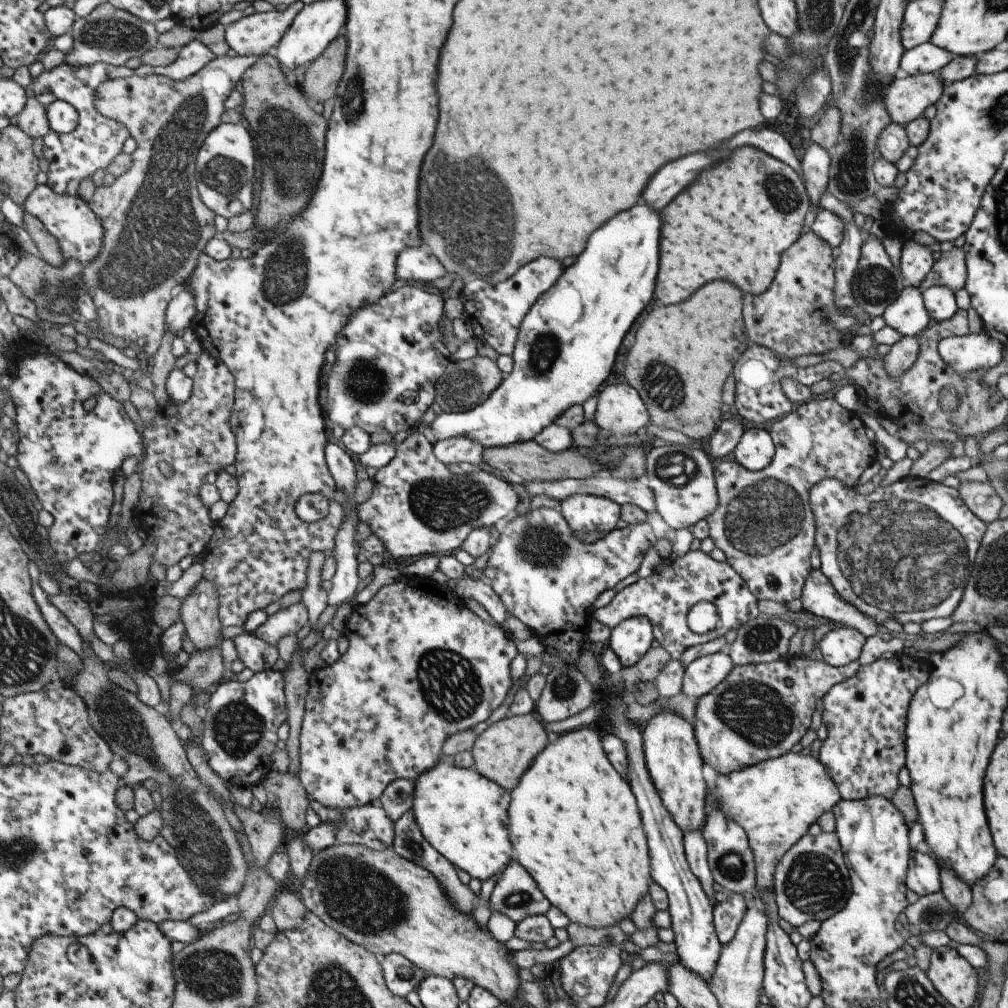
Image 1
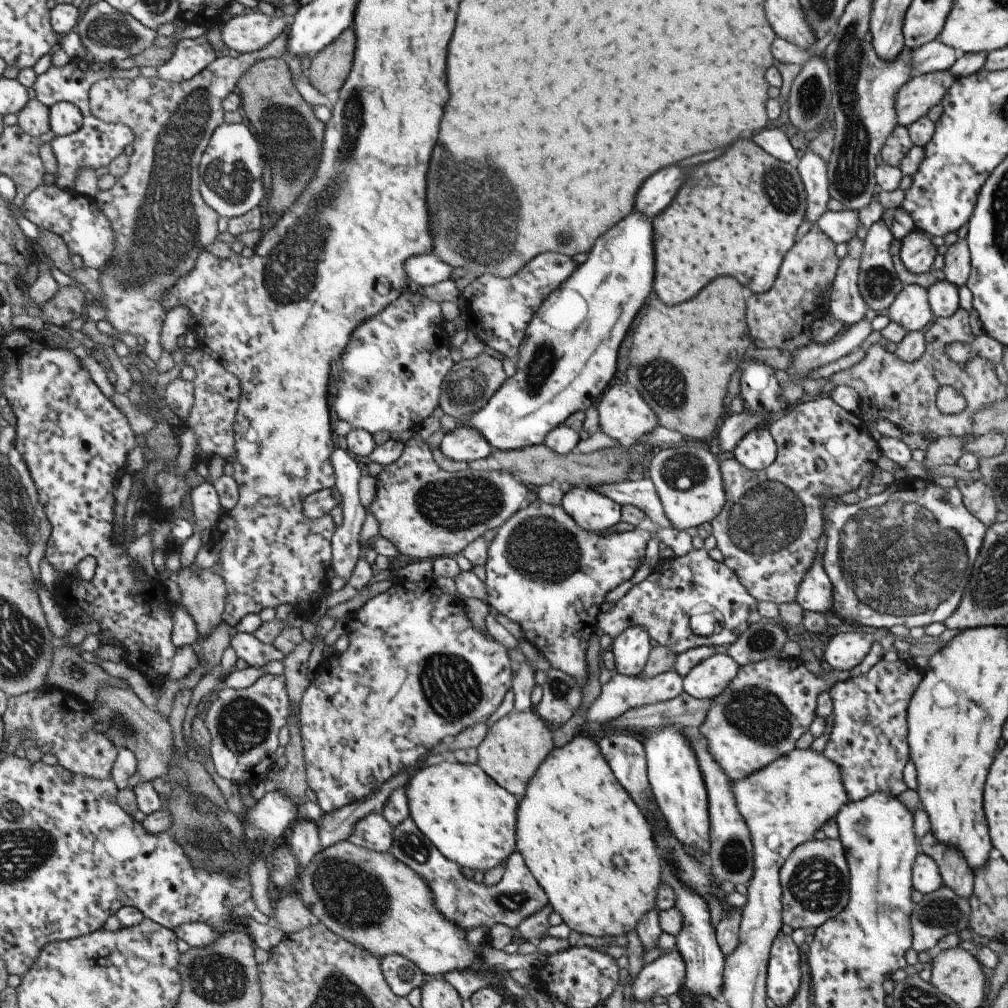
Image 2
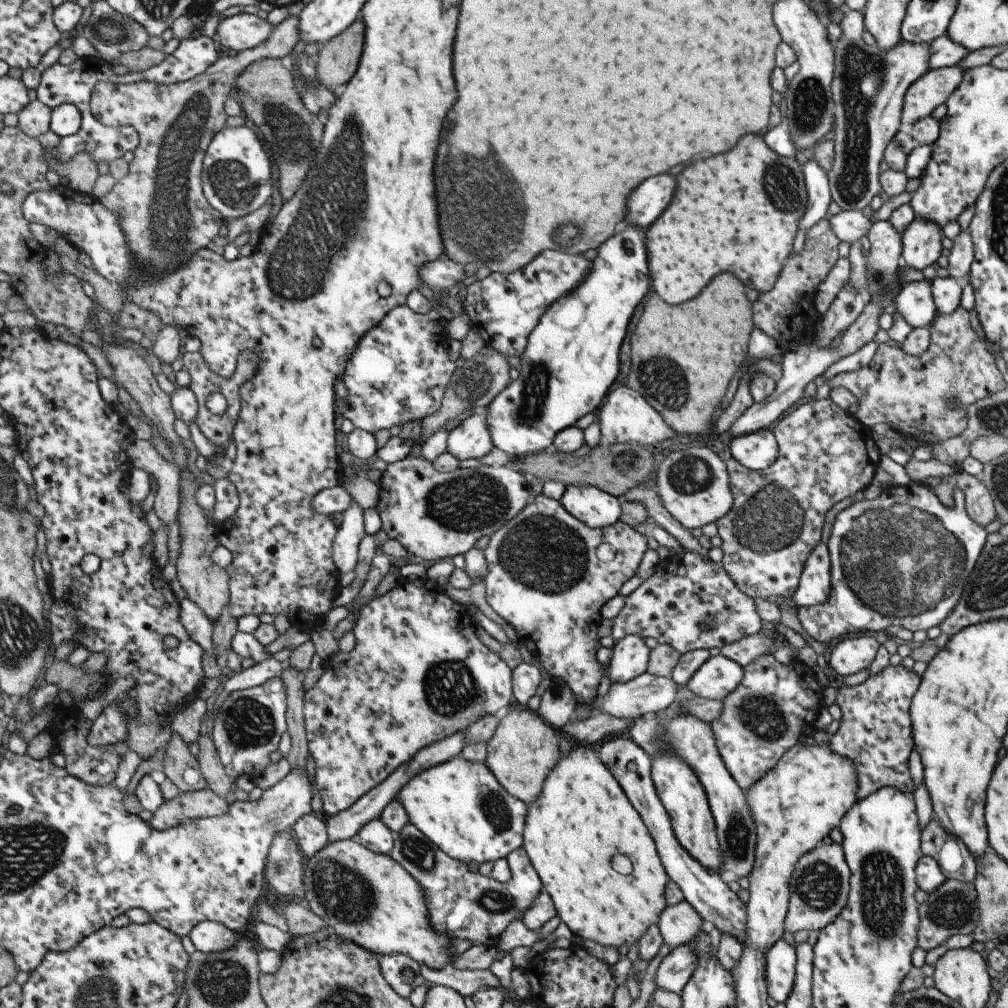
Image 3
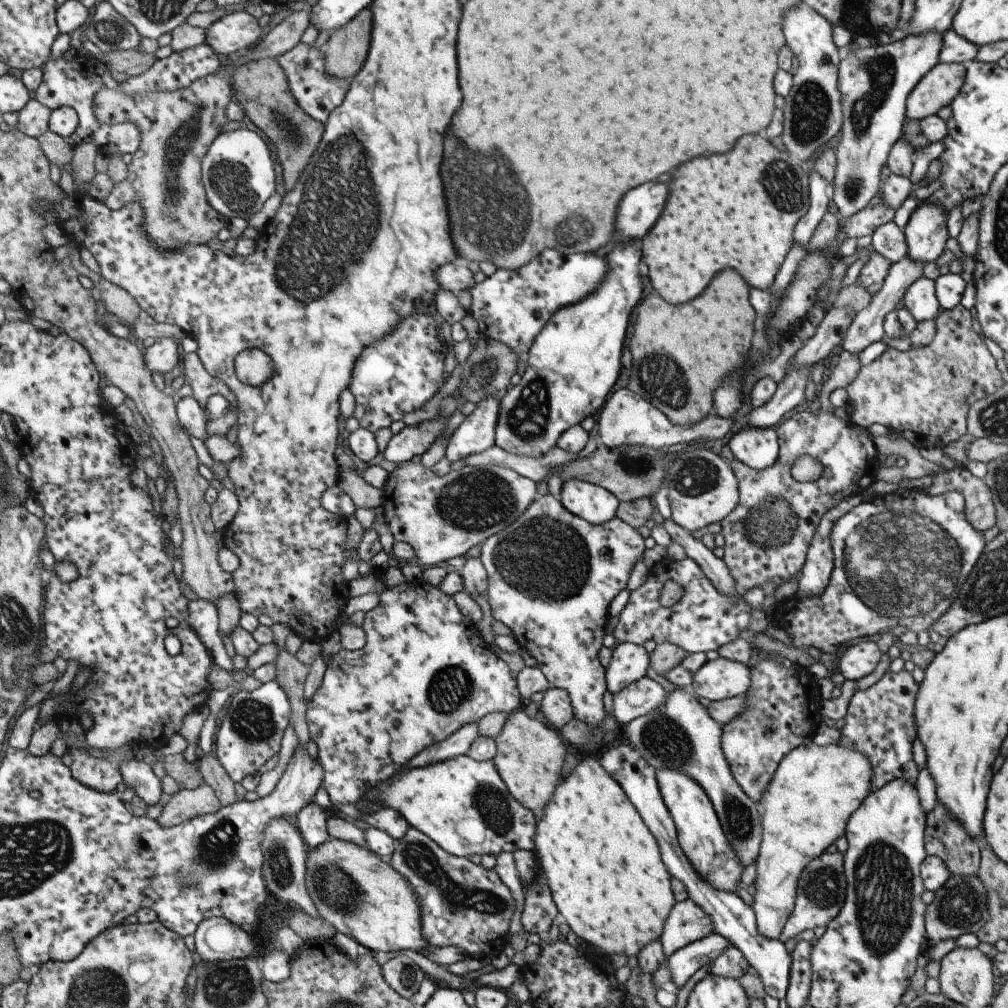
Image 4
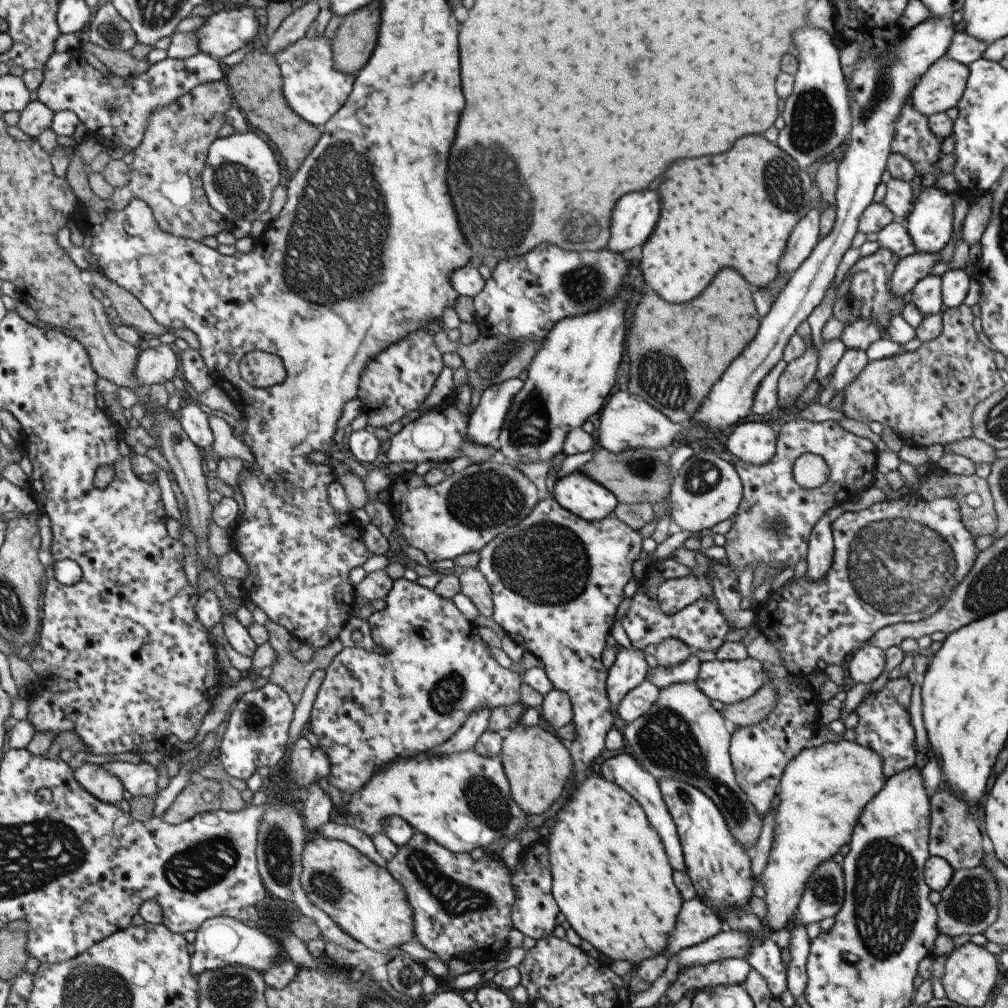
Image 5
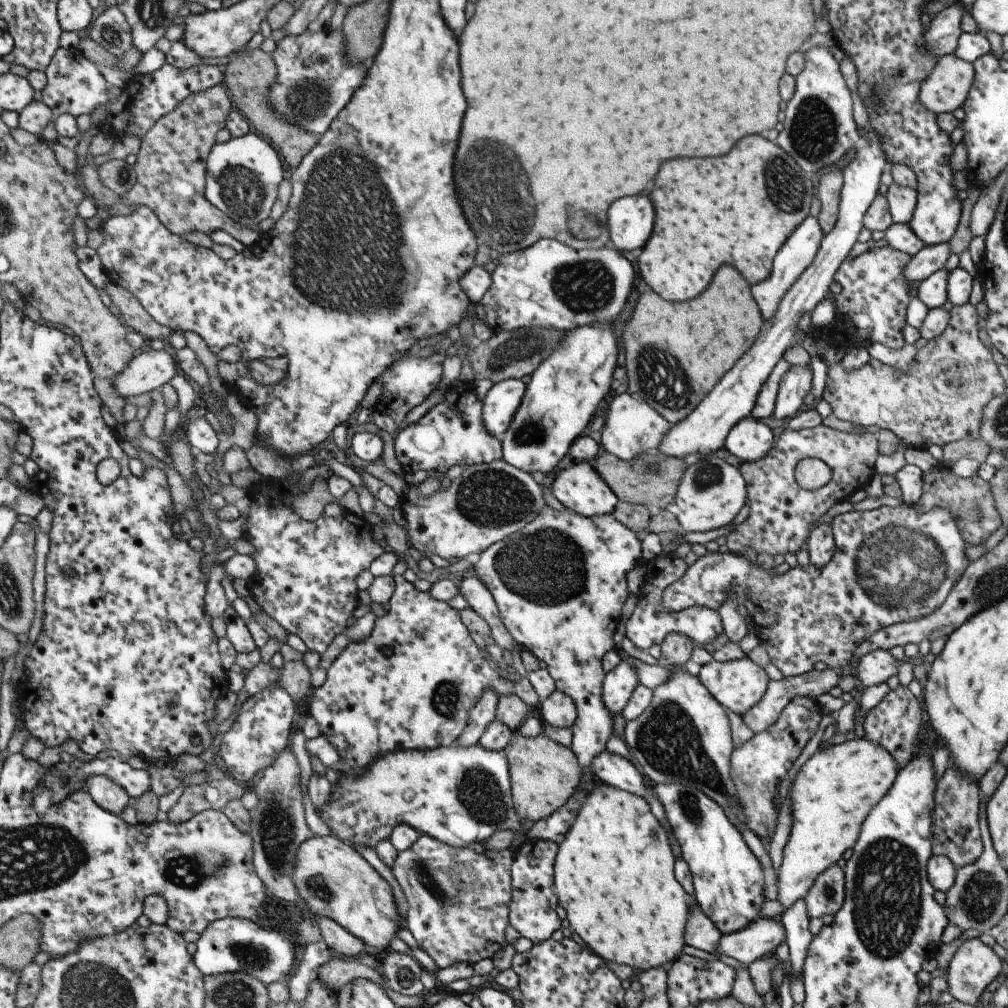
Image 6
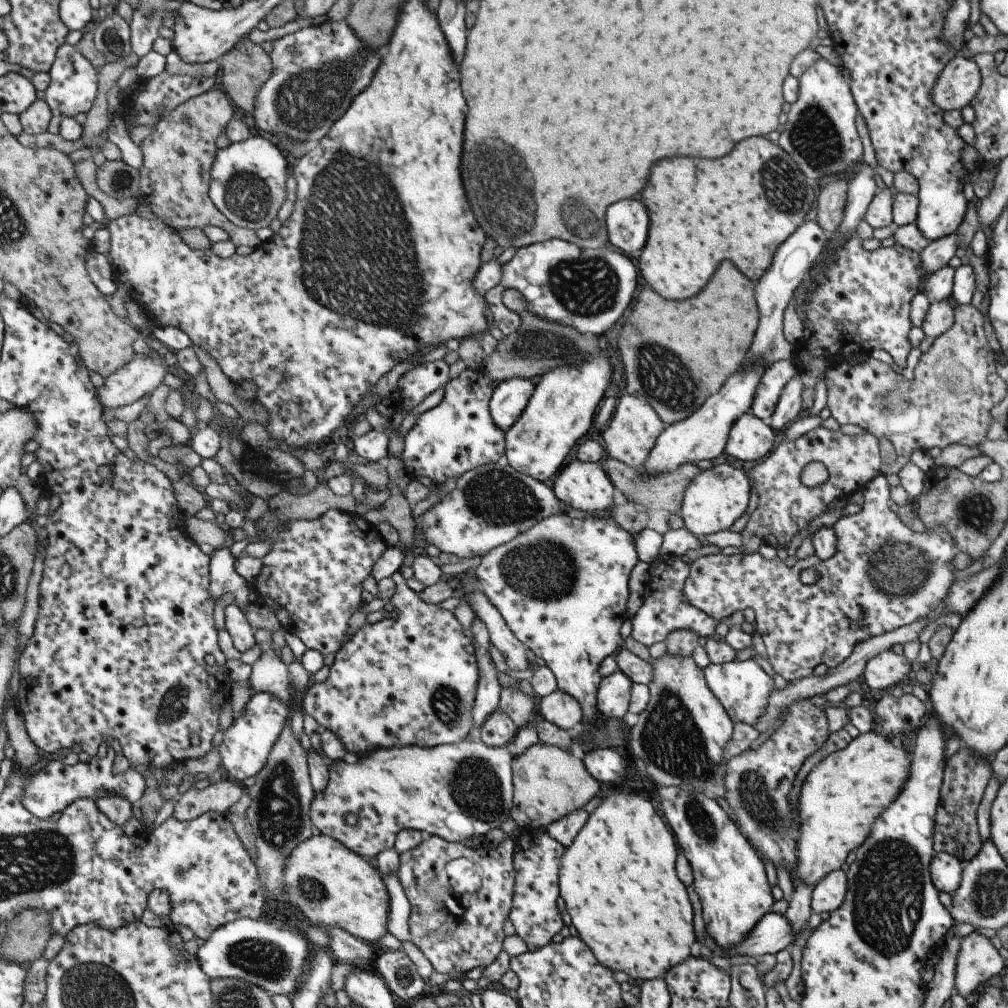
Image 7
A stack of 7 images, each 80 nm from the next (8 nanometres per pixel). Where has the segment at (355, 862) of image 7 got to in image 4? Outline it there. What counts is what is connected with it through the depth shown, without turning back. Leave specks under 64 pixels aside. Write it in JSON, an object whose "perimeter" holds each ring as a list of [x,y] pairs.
{"perimeter":[[[328,838],[316,847],[307,849],[305,868],[304,885],[308,897],[313,901],[320,918],[327,921],[337,932],[341,932],[341,934],[352,938],[359,945],[360,949],[371,952],[377,952],[378,950],[379,952],[393,952],[395,950],[398,951],[407,949],[419,952],[420,954],[422,948],[427,945],[425,940],[423,940],[422,934],[420,933],[419,907],[417,906],[417,901],[413,896],[411,887],[403,876],[401,876],[394,868],[389,866],[387,860],[380,859],[375,853],[372,853],[363,847],[357,846],[356,844],[339,839]]]}

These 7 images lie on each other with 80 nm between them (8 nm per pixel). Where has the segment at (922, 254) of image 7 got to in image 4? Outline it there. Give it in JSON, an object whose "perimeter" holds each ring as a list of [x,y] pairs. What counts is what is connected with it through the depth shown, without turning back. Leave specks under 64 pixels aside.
{"perimeter":[[[907,256],[898,260],[896,263],[891,264],[881,288],[871,296],[869,303],[865,308],[854,314],[853,320],[846,328],[844,338],[839,344],[841,350],[858,354],[858,352],[861,352],[866,346],[881,340],[881,336],[884,334],[881,323],[883,322],[883,318],[885,318],[885,314],[896,308],[895,306],[899,304],[899,300],[902,299],[907,288],[922,276],[922,268],[924,265],[925,264],[922,262],[907,258]]]}

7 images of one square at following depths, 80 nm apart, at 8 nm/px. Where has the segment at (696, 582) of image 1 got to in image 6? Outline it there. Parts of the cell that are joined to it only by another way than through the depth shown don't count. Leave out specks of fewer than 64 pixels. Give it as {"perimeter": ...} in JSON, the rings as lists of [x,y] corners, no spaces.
{"perimeter":[[[661,552],[653,560],[642,562],[644,565],[644,581],[638,592],[635,594],[637,603],[630,618],[624,623],[625,636],[635,647],[646,651],[651,644],[660,644],[667,633],[683,633],[695,645],[710,648],[710,643],[722,632],[722,624],[719,615],[711,609],[705,607],[687,607],[677,612],[667,612],[662,605],[662,592],[679,580],[688,567],[683,559],[677,558],[673,553]]]}

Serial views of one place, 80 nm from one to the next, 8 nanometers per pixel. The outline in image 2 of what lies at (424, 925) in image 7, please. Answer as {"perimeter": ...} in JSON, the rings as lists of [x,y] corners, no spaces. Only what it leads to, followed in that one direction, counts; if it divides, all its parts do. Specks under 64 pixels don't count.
{"perimeter":[[[409,816],[392,828],[392,840],[393,843],[388,851],[391,856],[411,868],[415,874],[423,876],[425,884],[431,890],[435,910],[445,920],[457,922],[461,930],[468,932],[477,926],[485,926],[489,930],[495,924],[504,924],[513,929],[527,916],[537,913],[537,910],[543,910],[545,904],[548,903],[543,890],[535,882],[529,870],[525,868],[523,858],[519,854],[511,854],[507,858],[507,864],[503,864],[505,872],[499,882],[492,886],[485,886],[482,882],[477,884],[472,879],[467,880],[459,872],[457,864],[446,860],[433,847],[433,844],[419,833]]]}

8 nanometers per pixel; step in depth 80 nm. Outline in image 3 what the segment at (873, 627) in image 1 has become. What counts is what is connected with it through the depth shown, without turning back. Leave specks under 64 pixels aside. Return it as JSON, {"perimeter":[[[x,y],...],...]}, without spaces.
{"perimeter":[[[819,541],[807,555],[791,598],[797,607],[825,603],[830,591],[830,558],[826,544]]]}

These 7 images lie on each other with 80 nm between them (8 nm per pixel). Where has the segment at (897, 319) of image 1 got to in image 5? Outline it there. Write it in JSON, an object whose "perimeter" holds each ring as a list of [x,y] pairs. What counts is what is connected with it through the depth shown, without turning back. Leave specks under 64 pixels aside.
{"perimeter":[[[927,275],[913,286],[911,291],[911,302],[923,315],[939,313],[944,308],[941,300],[940,286],[941,277],[938,275]]]}

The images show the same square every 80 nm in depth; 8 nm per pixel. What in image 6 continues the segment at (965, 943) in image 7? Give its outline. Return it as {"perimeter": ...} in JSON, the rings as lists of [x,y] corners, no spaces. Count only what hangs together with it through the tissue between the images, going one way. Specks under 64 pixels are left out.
{"perimeter":[[[978,938],[964,940],[952,955],[946,968],[946,992],[949,993],[955,1001],[960,1003],[975,1005],[977,1000],[981,1000],[984,994],[985,986],[999,974],[1001,970],[1001,959],[995,955],[991,947],[983,944]]]}

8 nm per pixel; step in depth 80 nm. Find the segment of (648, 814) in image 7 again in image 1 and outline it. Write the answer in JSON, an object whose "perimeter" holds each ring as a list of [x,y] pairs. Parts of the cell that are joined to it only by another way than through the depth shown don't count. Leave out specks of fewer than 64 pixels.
{"perimeter":[[[593,726],[549,738],[529,768],[509,791],[507,838],[514,859],[531,876],[545,899],[569,921],[589,928],[609,928],[630,916],[651,882],[645,834],[627,782],[609,764]]]}

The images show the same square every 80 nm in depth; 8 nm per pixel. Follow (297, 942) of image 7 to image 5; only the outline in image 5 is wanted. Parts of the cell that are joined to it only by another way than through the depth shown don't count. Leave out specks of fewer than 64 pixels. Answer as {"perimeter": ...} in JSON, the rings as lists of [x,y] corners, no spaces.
{"perimeter":[[[224,916],[207,919],[195,931],[195,939],[192,944],[191,974],[195,976],[203,971],[220,969],[229,965],[247,967],[262,975],[285,956],[281,944],[274,938],[259,931],[252,924]]]}

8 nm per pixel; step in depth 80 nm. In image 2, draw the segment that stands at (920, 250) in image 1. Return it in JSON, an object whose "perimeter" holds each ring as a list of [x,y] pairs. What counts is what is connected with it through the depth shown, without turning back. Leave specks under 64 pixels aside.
{"perimeter":[[[912,229],[900,240],[897,252],[905,270],[909,270],[911,274],[923,274],[929,272],[936,255],[936,248],[931,244],[927,234]]]}

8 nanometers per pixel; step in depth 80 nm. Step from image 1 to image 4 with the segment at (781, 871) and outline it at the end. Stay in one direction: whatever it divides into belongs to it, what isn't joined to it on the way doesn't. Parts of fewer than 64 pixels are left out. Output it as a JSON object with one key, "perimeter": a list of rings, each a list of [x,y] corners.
{"perimeter":[[[823,851],[821,855],[807,863],[802,874],[799,875],[794,907],[779,933],[777,938],[779,942],[784,943],[789,938],[797,938],[797,934],[802,930],[826,925],[832,918],[835,918],[845,900],[844,887],[845,878],[841,853],[828,854]]]}

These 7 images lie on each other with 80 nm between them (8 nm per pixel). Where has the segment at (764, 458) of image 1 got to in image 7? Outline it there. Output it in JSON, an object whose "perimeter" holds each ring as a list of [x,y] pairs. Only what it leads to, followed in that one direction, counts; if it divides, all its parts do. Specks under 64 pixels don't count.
{"perimeter":[[[745,412],[729,430],[723,458],[741,462],[760,461],[771,451],[773,440],[773,430],[750,412]]]}

